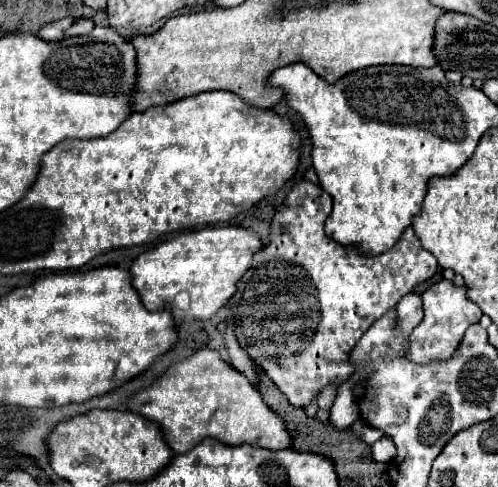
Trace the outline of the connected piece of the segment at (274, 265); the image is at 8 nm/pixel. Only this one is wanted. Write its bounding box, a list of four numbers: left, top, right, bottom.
[230,181,438,407]

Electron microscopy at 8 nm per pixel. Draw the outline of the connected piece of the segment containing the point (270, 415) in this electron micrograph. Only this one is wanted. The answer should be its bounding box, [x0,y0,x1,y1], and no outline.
[128,347,292,455]

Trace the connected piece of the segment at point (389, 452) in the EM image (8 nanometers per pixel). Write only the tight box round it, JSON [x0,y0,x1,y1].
[378,439,396,463]

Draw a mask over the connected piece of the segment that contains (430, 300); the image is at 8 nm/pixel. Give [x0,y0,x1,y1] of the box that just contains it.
[404,281,482,365]

